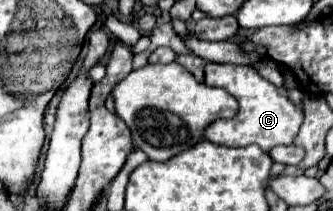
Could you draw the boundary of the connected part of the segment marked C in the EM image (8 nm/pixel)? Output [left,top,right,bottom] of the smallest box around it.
[205,62,303,152]

